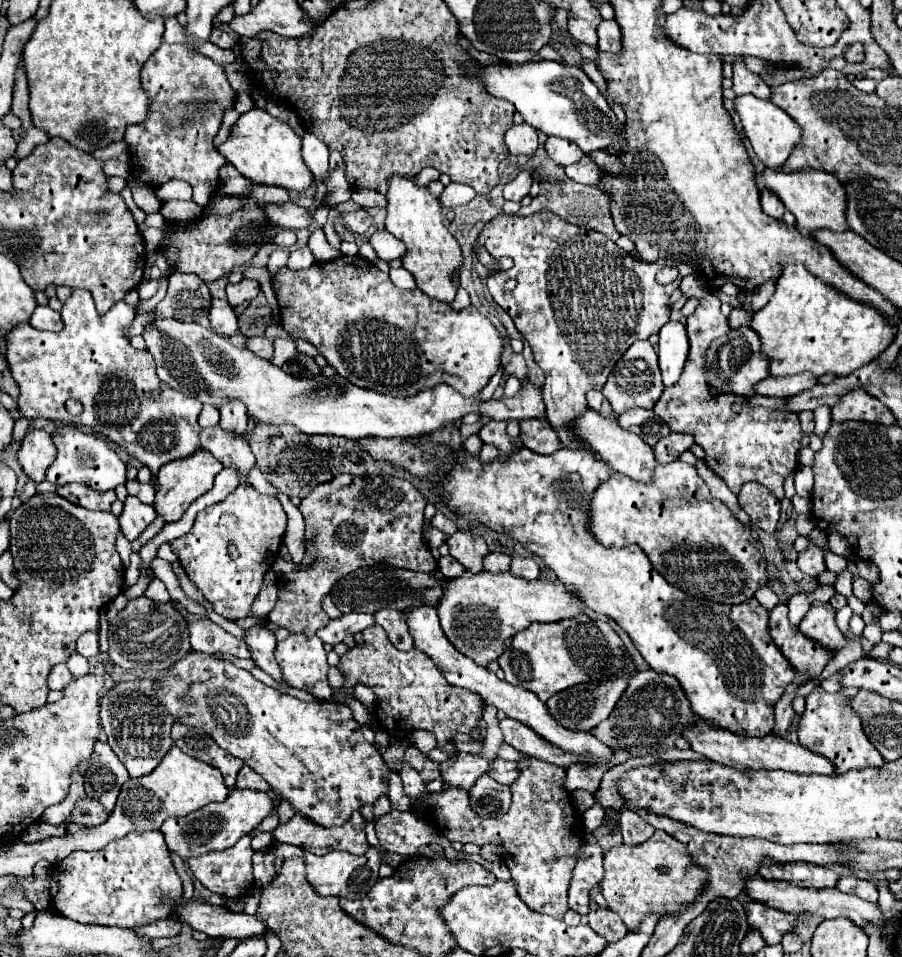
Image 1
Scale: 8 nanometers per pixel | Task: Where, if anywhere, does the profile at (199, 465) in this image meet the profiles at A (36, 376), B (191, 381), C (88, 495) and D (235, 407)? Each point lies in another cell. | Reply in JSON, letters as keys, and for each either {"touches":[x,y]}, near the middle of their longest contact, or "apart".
{"A":{"touches":[177,458]},"B":"apart","C":"apart","D":"apart"}

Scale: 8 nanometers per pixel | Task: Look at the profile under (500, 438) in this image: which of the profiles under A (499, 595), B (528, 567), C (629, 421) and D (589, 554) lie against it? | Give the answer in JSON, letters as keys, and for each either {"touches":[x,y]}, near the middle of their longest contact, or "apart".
{"A":"apart","B":"apart","C":"apart","D":{"touches":[510,454]}}

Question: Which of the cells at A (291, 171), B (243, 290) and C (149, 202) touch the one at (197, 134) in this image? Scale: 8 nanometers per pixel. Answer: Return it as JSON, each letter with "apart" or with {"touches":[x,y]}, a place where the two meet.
{"A":{"touches":[221,154]},"B":"apart","C":{"touches":[143,182]}}

